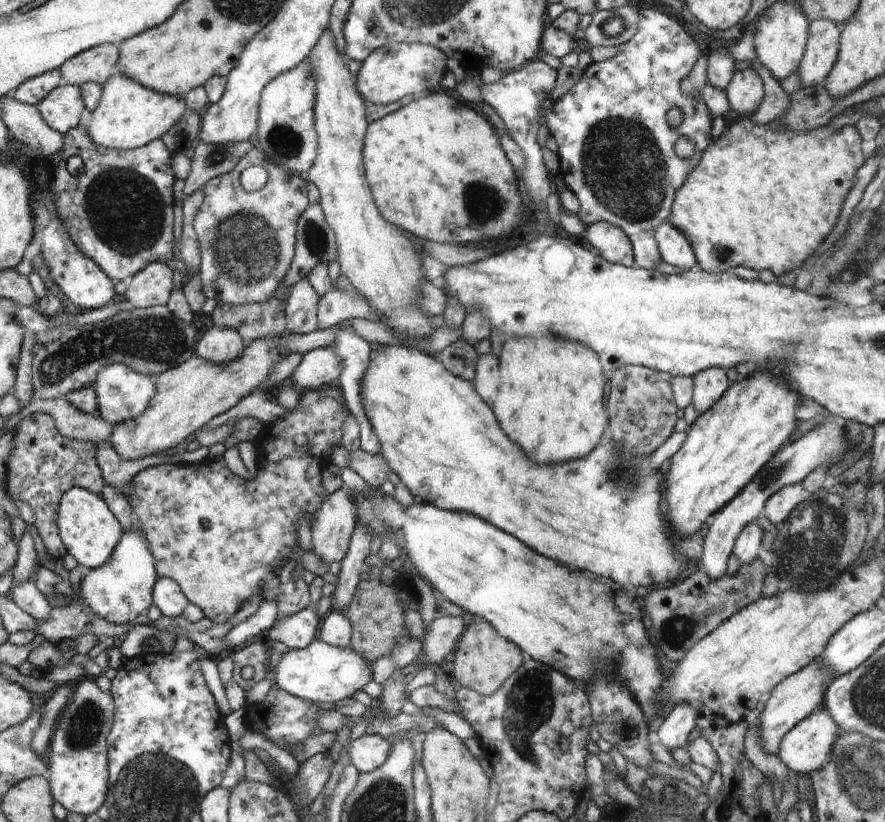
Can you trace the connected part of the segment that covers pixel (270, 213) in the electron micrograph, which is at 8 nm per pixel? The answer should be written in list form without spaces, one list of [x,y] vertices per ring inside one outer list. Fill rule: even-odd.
[[[253,147],[242,156],[230,172],[212,178],[202,188],[204,199],[195,215],[193,228],[200,242],[201,288],[205,299],[214,299],[230,306],[242,304],[262,304],[274,296],[280,282],[290,270],[296,257],[296,222],[300,214],[310,206],[306,182],[299,175],[284,170],[278,164],[272,164],[260,150]],[[250,166],[262,166],[269,172],[269,180],[264,188],[255,192],[246,192],[240,185],[240,174]]]

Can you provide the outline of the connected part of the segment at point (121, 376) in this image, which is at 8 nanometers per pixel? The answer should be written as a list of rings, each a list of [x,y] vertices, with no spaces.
[[[112,362],[100,368],[91,388],[96,392],[100,417],[112,426],[143,415],[158,391],[155,376],[140,374],[135,369],[128,368],[128,364],[120,364],[120,362]]]

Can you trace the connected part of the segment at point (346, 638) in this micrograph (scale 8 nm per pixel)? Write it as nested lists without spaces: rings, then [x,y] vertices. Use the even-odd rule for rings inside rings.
[[[331,609],[321,620],[321,642],[336,648],[351,648],[353,626],[346,616]]]

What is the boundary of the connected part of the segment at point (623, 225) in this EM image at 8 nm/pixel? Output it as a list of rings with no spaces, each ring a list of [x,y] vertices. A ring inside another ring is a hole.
[[[644,8],[640,10],[640,15],[638,16],[638,32],[636,32],[630,40],[618,47],[618,54],[616,54],[613,59],[603,62],[592,62],[592,64],[583,71],[582,78],[580,78],[579,82],[572,86],[572,88],[563,94],[556,102],[553,102],[551,109],[547,111],[545,116],[550,134],[554,137],[559,146],[560,184],[562,187],[572,191],[580,202],[580,210],[577,214],[578,219],[584,223],[586,228],[600,221],[608,222],[608,224],[620,228],[625,236],[628,236],[632,244],[635,267],[651,270],[656,268],[662,261],[656,246],[656,240],[654,240],[654,232],[660,224],[668,221],[676,190],[682,188],[686,176],[699,165],[702,152],[711,144],[711,140],[713,139],[711,132],[713,126],[712,112],[708,111],[708,108],[704,105],[704,100],[701,96],[682,94],[682,90],[680,90],[682,80],[690,76],[690,72],[692,72],[696,60],[702,56],[702,52],[700,46],[686,33],[686,30],[684,30],[674,18],[670,18],[666,16],[666,14],[658,12],[658,10],[653,10],[652,8]],[[671,108],[679,108],[682,110],[682,124],[676,126],[676,128],[672,128],[672,126],[668,124],[668,120],[666,120],[666,114],[668,114]],[[682,136],[684,136],[684,138],[690,138],[690,140],[696,144],[696,152],[694,152],[690,158],[680,158],[680,156],[676,154],[676,140],[682,138]]]

